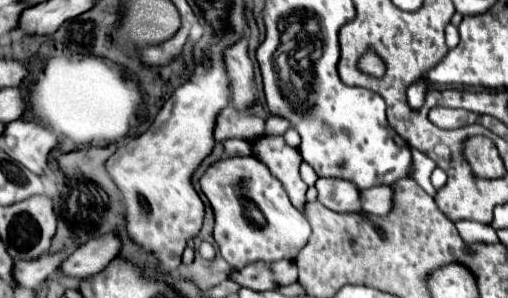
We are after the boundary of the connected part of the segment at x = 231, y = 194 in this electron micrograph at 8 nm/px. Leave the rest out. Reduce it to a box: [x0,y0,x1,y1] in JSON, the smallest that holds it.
[200,156,310,270]

